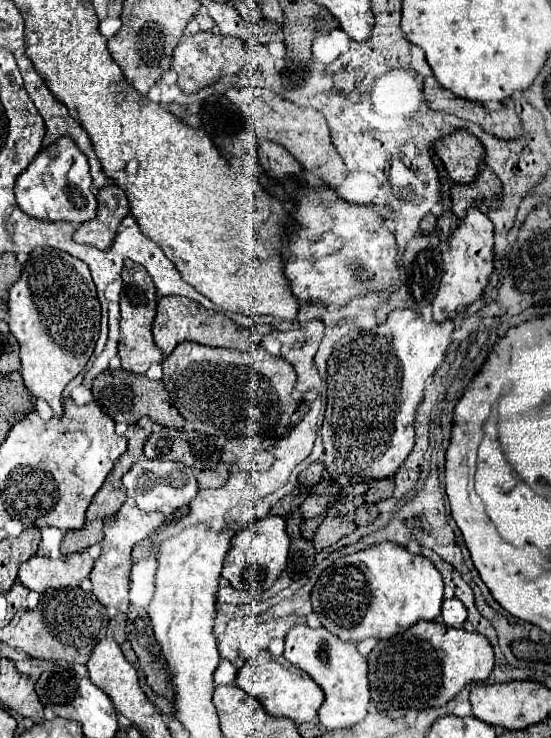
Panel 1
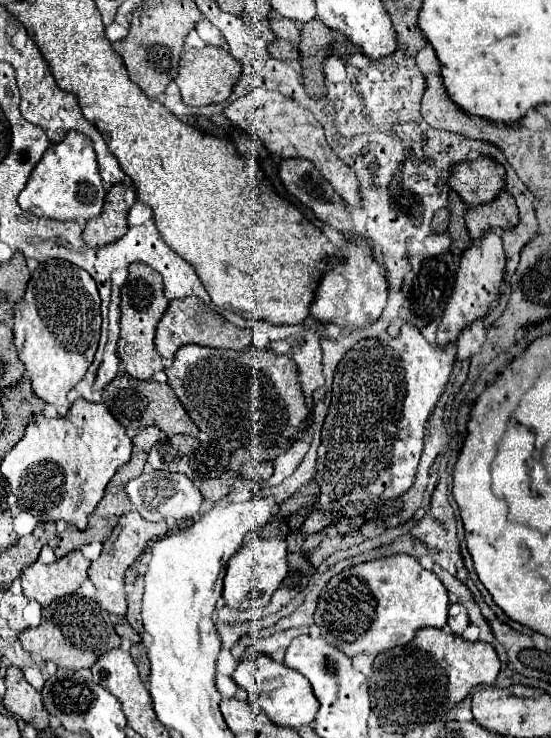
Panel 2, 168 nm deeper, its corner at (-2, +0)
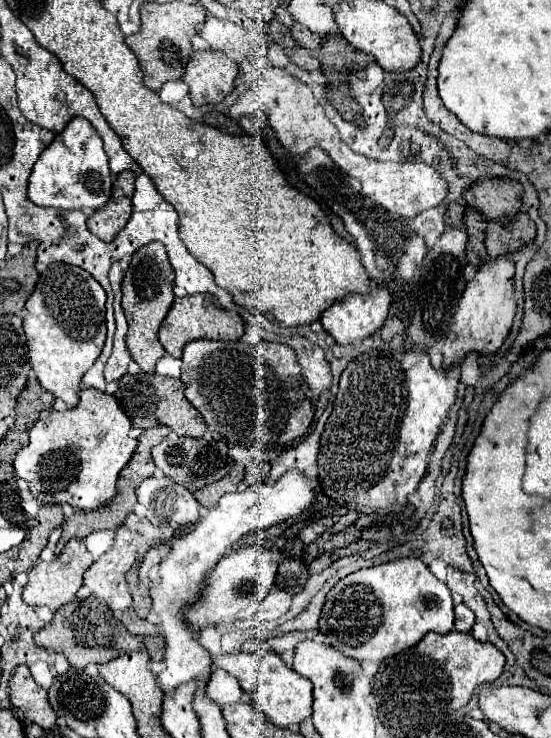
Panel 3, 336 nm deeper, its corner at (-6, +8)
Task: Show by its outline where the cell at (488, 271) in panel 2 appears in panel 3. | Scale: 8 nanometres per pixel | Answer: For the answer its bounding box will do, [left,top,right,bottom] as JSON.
[442,255,516,369]

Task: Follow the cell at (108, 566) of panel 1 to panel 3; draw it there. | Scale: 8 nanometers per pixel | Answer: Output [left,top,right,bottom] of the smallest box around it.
[84,513,174,612]

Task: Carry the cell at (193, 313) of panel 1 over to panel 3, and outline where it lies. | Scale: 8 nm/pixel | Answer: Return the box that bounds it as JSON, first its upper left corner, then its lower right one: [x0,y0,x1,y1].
[158,295,244,359]

